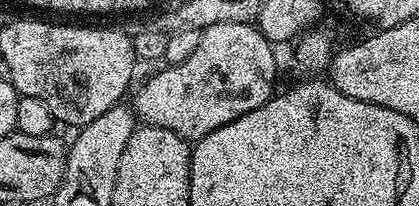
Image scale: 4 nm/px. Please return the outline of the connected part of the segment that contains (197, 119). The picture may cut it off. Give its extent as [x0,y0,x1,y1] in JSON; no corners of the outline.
[130,21,276,142]

